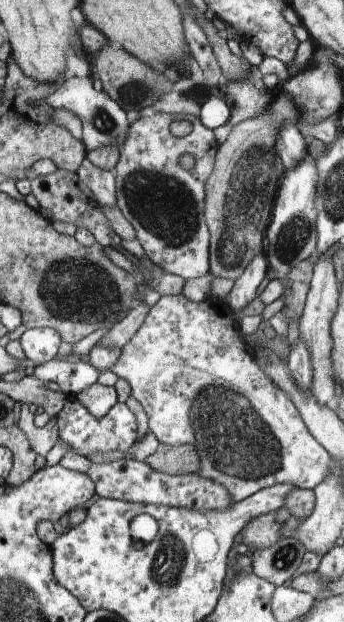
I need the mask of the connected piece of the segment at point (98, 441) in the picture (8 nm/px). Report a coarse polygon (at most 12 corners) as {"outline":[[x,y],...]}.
{"outline":[[71,397],[60,439],[79,455],[127,452],[138,442],[125,403],[97,418]]}

